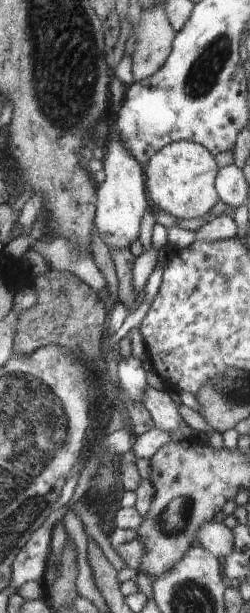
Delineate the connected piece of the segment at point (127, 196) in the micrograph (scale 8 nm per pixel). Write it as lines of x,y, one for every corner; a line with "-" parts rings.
118,138
107,141
104,146
107,152
99,166
104,169
106,178
99,185
97,194
97,233
109,249
130,249
131,245
138,240
140,222
142,222
144,212
148,209
142,167
123,144
120,144

